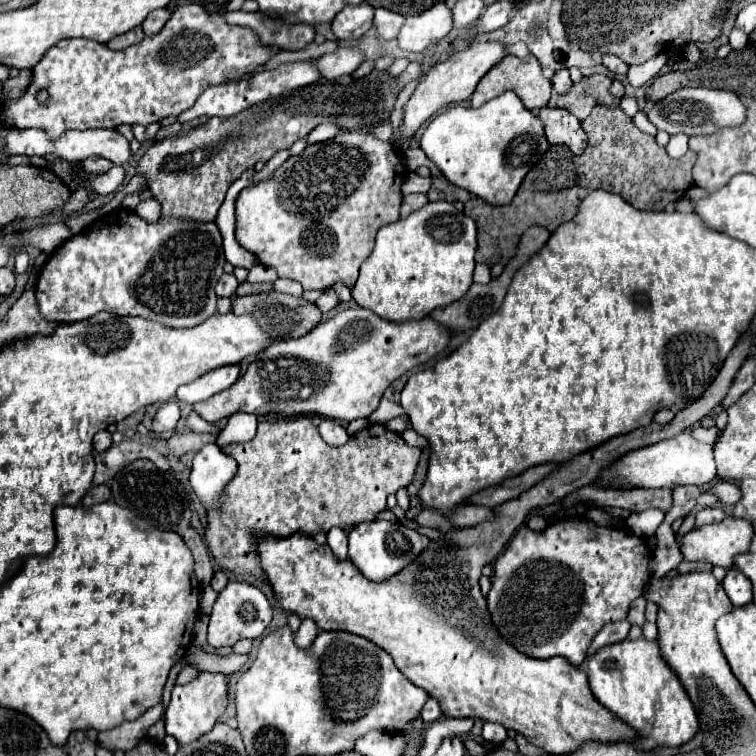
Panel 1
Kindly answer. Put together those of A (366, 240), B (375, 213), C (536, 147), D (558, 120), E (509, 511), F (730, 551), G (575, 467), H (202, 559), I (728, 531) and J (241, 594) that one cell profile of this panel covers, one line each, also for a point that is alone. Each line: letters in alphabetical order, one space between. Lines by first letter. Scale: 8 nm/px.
A B
C
D
E G
F I
H
J

